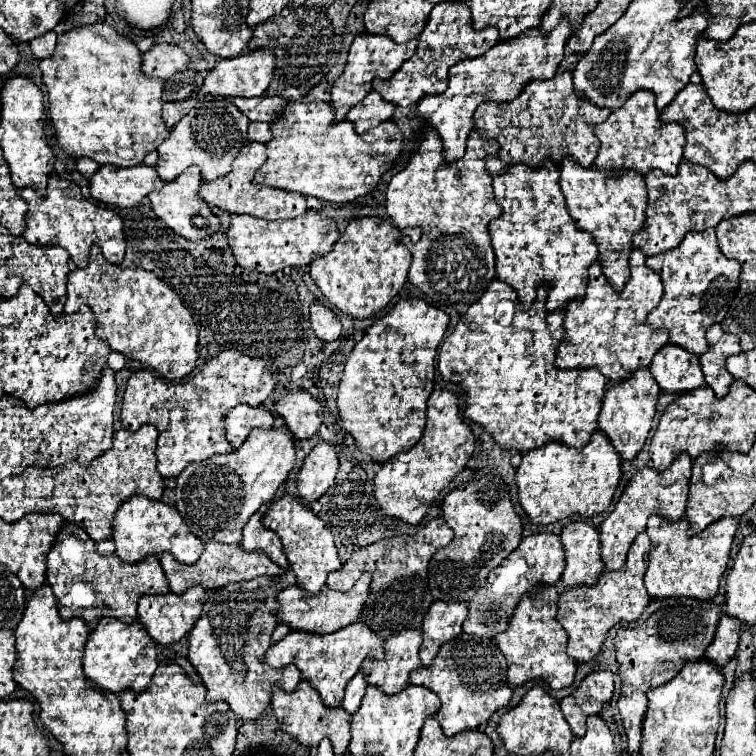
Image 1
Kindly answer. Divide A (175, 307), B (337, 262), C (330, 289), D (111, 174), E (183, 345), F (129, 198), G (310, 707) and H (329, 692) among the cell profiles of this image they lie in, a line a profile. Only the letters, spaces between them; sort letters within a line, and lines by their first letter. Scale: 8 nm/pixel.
A E
B C
D F
G
H

